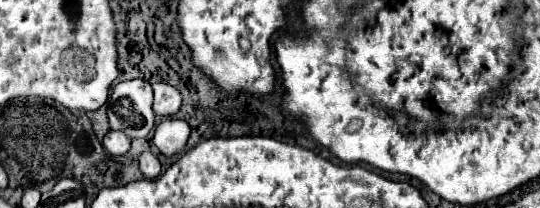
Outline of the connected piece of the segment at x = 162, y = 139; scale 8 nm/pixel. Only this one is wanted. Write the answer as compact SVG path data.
M168 118L156 126L154 144L164 156L172 156L186 146L188 136L190 136L190 126L184 120Z

